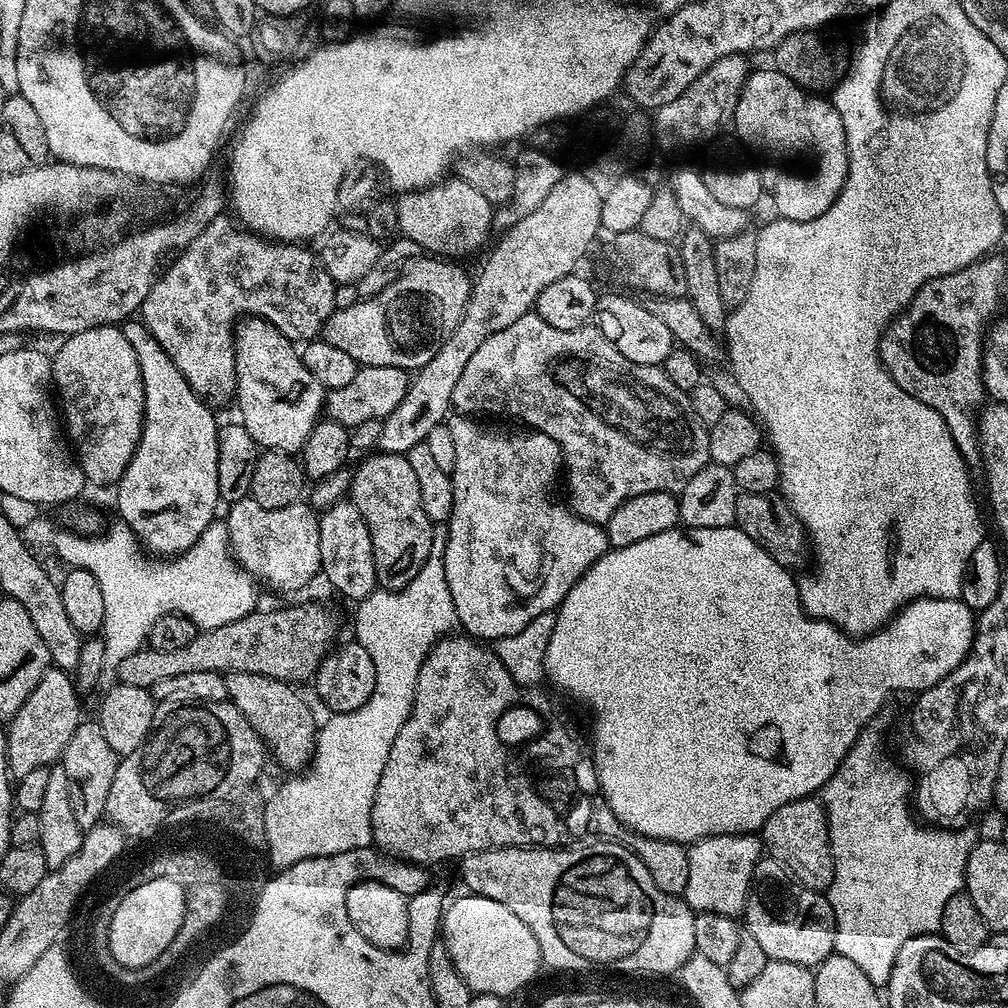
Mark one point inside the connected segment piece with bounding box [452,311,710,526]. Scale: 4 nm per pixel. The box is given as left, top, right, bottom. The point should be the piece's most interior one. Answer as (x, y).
(623, 429)

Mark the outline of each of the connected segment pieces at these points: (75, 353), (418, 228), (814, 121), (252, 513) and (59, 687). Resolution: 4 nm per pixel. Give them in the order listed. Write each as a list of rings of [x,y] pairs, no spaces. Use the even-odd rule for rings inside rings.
[[[111,324],[82,330],[78,334],[67,337],[61,344],[64,345],[57,350],[56,356],[51,357],[51,383],[58,397],[58,408],[62,413],[62,424],[66,429],[67,439],[74,449],[74,459],[83,470],[85,481],[89,485],[115,485],[122,478],[134,454],[140,441],[140,430],[144,425],[144,387],[138,370],[138,358],[134,354],[134,346],[126,342],[123,327]]]
[[[445,178],[418,192],[397,195],[395,200],[399,235],[416,242],[421,250],[433,257],[460,258],[456,256],[468,256],[478,251],[484,243],[489,243],[488,230],[494,226],[494,206],[486,202],[486,198],[482,198],[482,194],[478,194],[470,182]]]
[[[768,66],[757,72],[756,69],[749,71],[730,120],[732,124],[736,123],[737,134],[760,155],[765,193],[769,197],[772,195],[772,204],[783,219],[810,222],[818,218],[818,214],[824,214],[836,201],[846,182],[848,151],[846,130],[831,99],[798,87],[793,80],[776,71],[775,67]]]
[[[251,498],[234,502],[227,509],[228,547],[230,555],[237,565],[261,585],[269,584],[280,592],[296,592],[304,588],[315,576],[321,575],[320,551],[318,550],[319,515],[307,503],[297,502],[290,506],[282,506],[278,510],[266,510],[258,506]]]
[[[49,666],[44,671],[30,698],[22,702],[22,710],[18,710],[18,714],[14,714],[6,724],[9,777],[19,778],[39,768],[48,768],[63,757],[70,738],[74,738],[74,730],[78,730],[82,723],[79,698],[78,689],[69,673],[55,666]]]

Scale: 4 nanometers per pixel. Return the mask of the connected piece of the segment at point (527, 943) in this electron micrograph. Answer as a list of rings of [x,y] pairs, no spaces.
[[[463,894],[449,903],[442,921],[442,943],[454,962],[454,970],[466,982],[474,994],[490,994],[497,998],[512,996],[524,988],[541,971],[542,961],[538,950],[538,938],[507,906],[494,902],[494,898],[482,898]]]

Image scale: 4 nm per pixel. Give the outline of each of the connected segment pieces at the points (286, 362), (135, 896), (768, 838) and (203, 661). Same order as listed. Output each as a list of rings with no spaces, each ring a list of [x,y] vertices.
[[[257,316],[241,319],[234,328],[236,350],[236,395],[234,404],[240,407],[239,423],[254,438],[261,449],[270,452],[299,453],[312,427],[321,419],[326,404],[326,389],[306,370],[303,355],[294,349],[293,341],[287,340],[270,322]]]
[[[163,878],[142,884],[144,888],[136,888],[136,892],[122,898],[113,918],[110,919],[106,937],[110,955],[128,968],[146,968],[170,946],[170,942],[174,942],[184,921],[188,901],[186,888],[178,882],[169,882]]]
[[[807,796],[786,806],[778,806],[770,818],[766,818],[763,828],[758,833],[767,859],[778,862],[795,884],[815,892],[827,893],[834,882],[834,862],[832,847],[828,837],[828,819],[824,805],[819,799]]]
[[[296,604],[293,608],[280,608],[277,612],[257,610],[238,618],[238,622],[226,622],[226,626],[206,628],[197,631],[196,637],[188,645],[178,650],[154,650],[147,646],[138,649],[114,669],[114,676],[126,686],[142,686],[151,690],[155,684],[166,678],[178,678],[178,674],[198,674],[199,672],[245,672],[246,674],[265,675],[266,678],[282,680],[288,685],[299,685],[299,680],[311,681],[318,666],[337,643],[336,620],[320,604]]]

